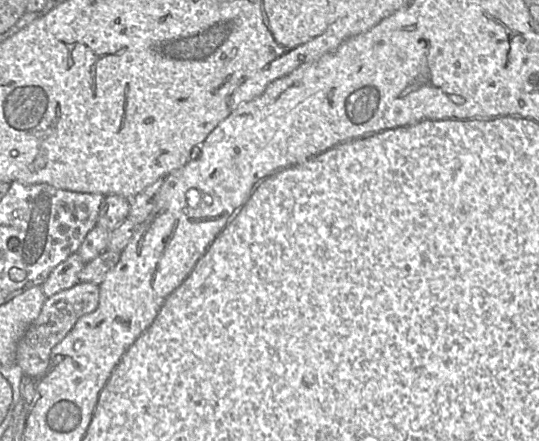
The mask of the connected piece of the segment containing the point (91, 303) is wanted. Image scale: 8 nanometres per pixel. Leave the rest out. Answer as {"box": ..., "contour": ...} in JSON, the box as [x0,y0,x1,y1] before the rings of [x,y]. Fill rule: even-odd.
{"box":[16,282,99,378],"contour":[[[79,282],[75,286],[47,297],[39,316],[28,327],[16,350],[16,363],[25,376],[37,378],[49,365],[52,349],[61,342],[82,316],[93,312],[99,304],[99,285]]]}

